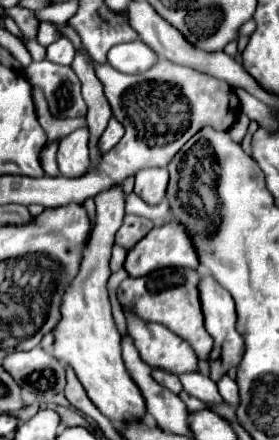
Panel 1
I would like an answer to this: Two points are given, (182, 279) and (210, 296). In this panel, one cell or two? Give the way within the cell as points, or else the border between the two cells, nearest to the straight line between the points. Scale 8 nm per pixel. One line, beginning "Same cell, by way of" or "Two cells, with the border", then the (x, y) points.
Two cells, with the border (201, 273), (200, 282), (197, 286), (201, 310), (204, 316), (205, 328), (214, 340), (214, 348), (211, 352), (209, 363)

